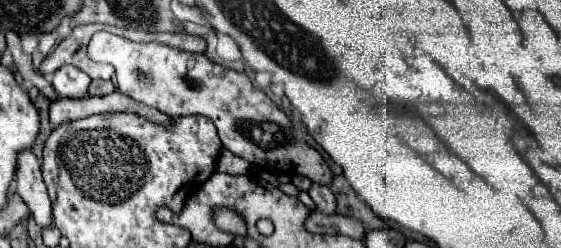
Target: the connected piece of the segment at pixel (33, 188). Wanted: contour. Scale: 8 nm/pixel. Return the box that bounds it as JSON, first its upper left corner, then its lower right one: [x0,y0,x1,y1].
[16,150,52,228]

